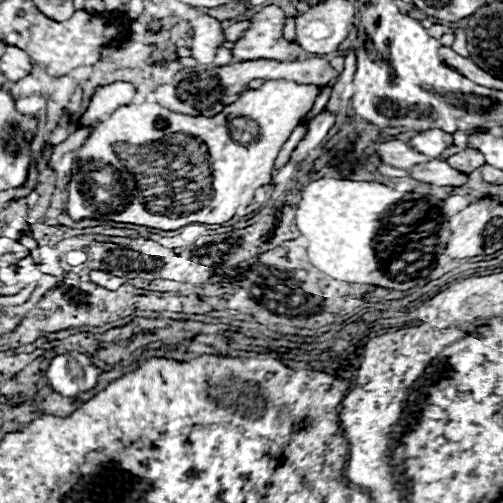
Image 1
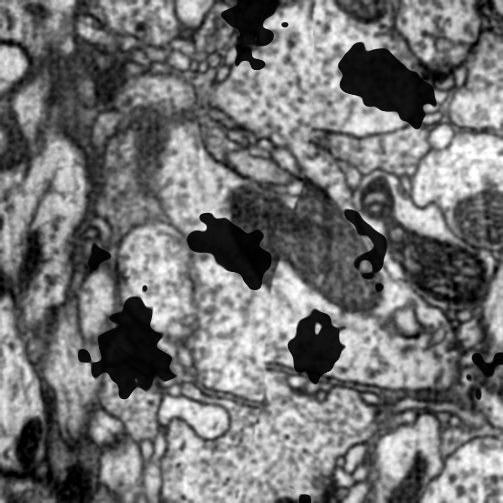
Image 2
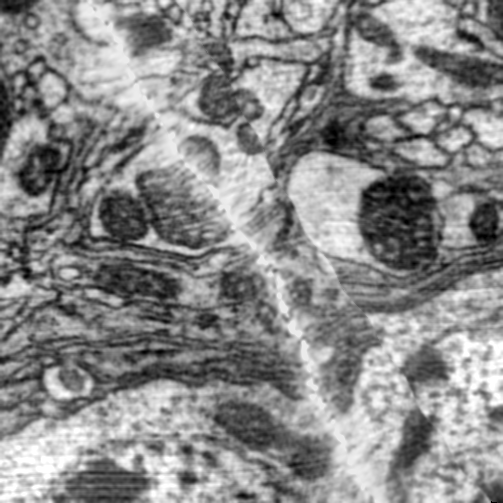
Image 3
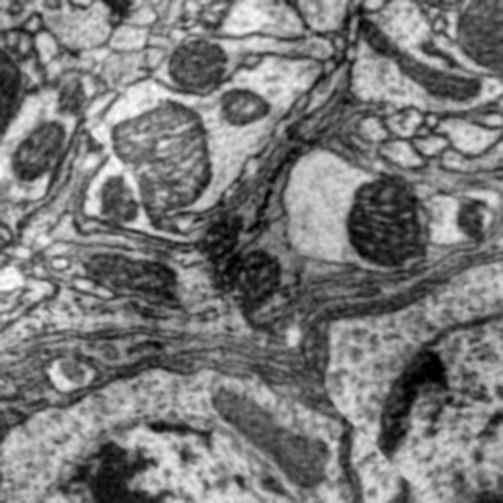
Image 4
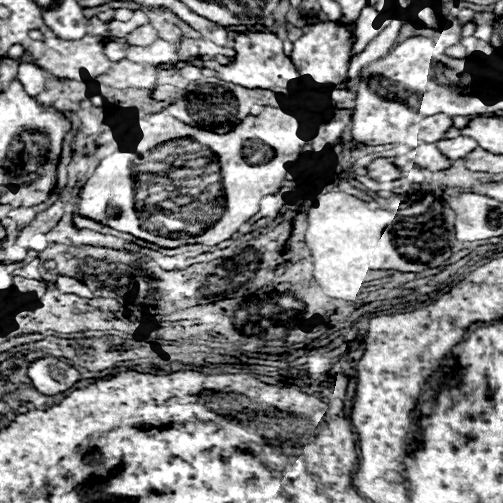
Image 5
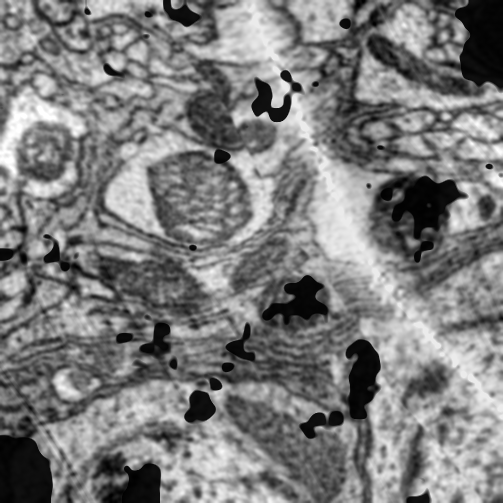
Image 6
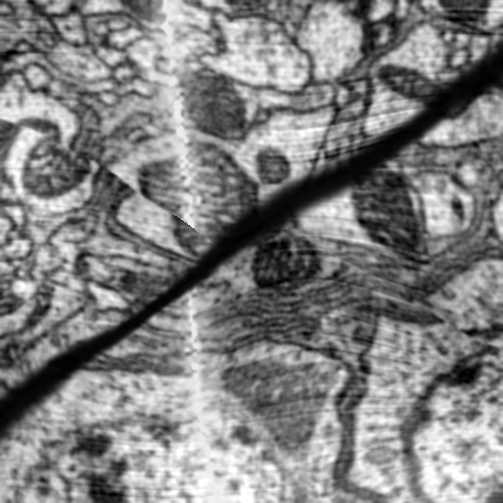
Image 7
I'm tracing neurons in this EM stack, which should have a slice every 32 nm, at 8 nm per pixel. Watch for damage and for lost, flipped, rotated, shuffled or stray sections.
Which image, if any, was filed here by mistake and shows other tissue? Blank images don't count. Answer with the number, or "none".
2

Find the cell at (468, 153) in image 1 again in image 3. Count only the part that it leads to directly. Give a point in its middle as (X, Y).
(456, 140)

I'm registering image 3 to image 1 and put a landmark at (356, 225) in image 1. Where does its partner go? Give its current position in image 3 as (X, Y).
(342, 198)

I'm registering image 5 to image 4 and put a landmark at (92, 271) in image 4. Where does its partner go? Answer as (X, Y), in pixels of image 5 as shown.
(77, 272)

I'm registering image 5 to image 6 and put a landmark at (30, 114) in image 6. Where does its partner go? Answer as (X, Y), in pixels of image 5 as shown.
(16, 115)

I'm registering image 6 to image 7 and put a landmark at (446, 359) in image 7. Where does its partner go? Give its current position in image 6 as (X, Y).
(420, 361)

